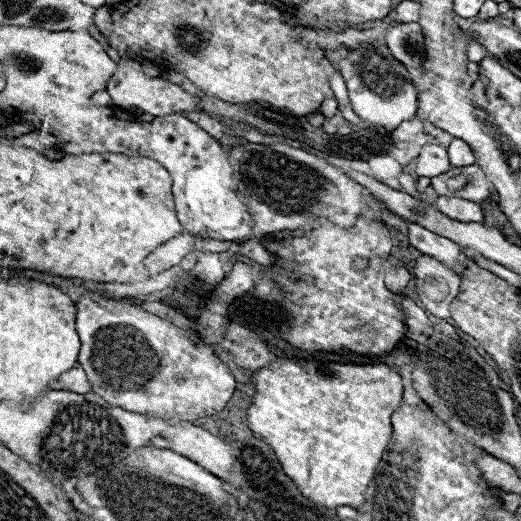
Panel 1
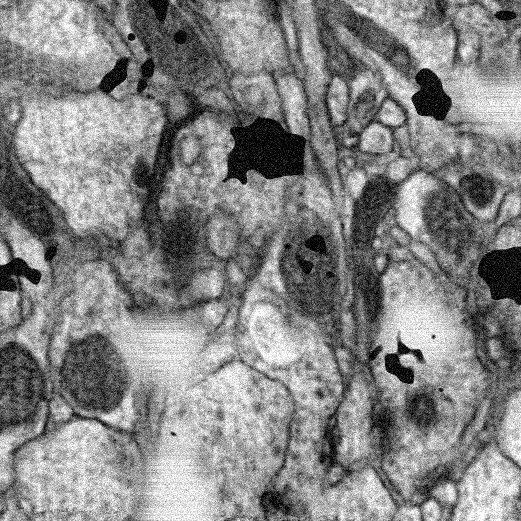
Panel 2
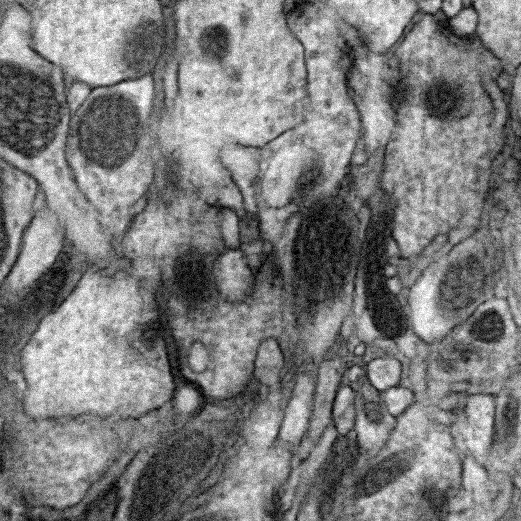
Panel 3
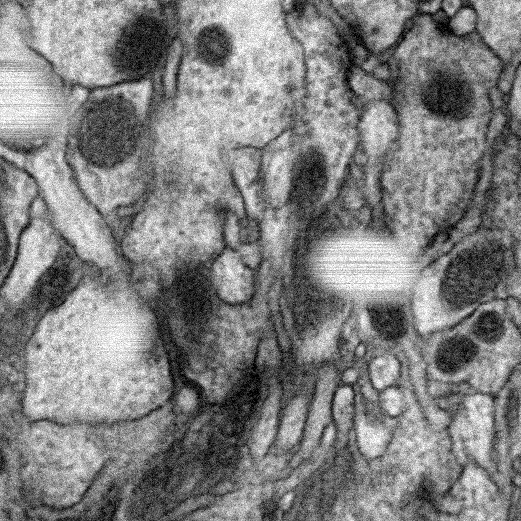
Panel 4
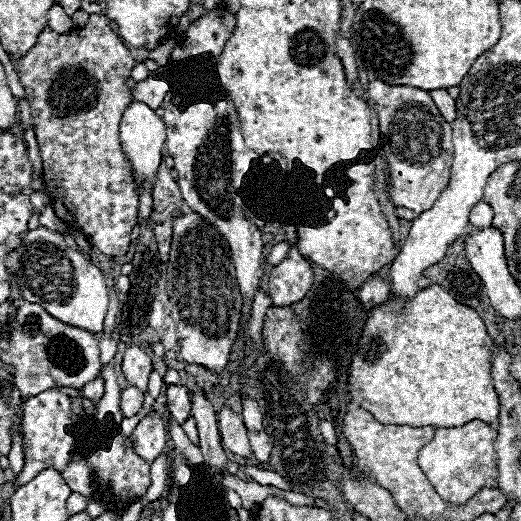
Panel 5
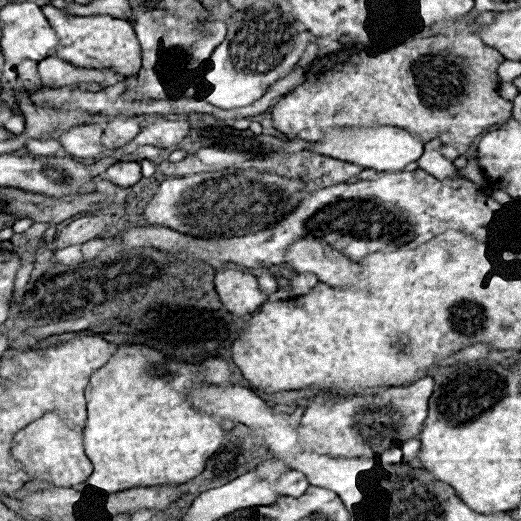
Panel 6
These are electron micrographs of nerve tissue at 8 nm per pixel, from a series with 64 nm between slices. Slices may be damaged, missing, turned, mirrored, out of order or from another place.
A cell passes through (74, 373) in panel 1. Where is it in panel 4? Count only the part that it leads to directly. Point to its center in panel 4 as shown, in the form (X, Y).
(75, 100)

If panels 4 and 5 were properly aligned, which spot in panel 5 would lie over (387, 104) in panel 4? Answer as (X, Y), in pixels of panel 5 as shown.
(133, 104)

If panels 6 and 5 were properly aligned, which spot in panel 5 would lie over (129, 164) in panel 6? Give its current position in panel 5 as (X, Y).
(169, 395)

